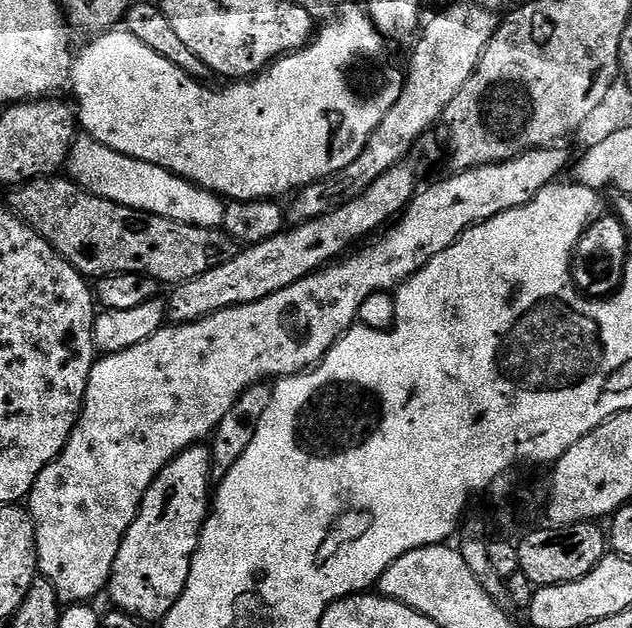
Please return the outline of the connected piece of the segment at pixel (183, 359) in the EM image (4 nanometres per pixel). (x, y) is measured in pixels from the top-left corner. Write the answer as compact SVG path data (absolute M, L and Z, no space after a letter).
M557 145L540 147L534 151L523 153L514 159L509 159L506 163L488 163L482 167L472 167L466 171L449 173L446 179L441 179L438 183L431 184L426 191L425 188L418 190L400 218L384 232L386 235L378 243L370 242L368 245L365 245L370 245L370 247L362 246L360 249L354 250L348 257L342 258L332 265L326 265L320 271L314 271L312 275L295 281L295 285L287 285L287 289L279 289L279 293L271 293L271 297L263 297L263 301L251 301L247 305L228 307L222 311L211 313L194 323L164 325L153 336L147 337L145 341L140 341L137 345L132 345L129 349L123 349L122 352L102 354L94 362L89 374L87 389L85 390L85 400L81 406L81 414L77 420L77 424L73 427L73 432L69 435L67 445L61 450L61 455L58 459L51 461L51 465L47 465L47 469L43 469L43 473L39 473L35 485L27 496L27 510L32 515L34 523L37 524L37 570L40 578L46 579L53 586L57 598L61 600L62 604L88 604L90 601L93 601L93 598L100 591L102 594L108 588L109 578L115 565L115 557L119 553L119 545L123 545L123 537L127 533L127 529L131 529L131 525L137 516L137 511L141 507L143 497L147 493L147 489L155 481L155 477L159 477L162 469L176 455L183 453L188 447L196 447L202 441L208 440L212 436L214 429L219 425L219 421L223 421L223 417L227 417L231 405L235 405L235 401L239 401L239 397L246 389L252 387L254 383L276 381L286 375L296 375L302 371L308 371L316 367L324 355L336 345L337 340L358 322L360 306L363 305L365 298L371 297L377 291L392 292L398 285L410 279L416 271L423 270L432 259L439 257L439 253L443 253L443 249L447 249L452 243L455 243L464 231L468 231L469 228L475 227L479 223L486 223L488 219L495 217L499 213L507 213L519 205L527 205L527 201L534 199L544 187L548 187L550 183L554 182L560 176L557 174L564 169L565 162L569 159L568 153L560 151L561 149Z

